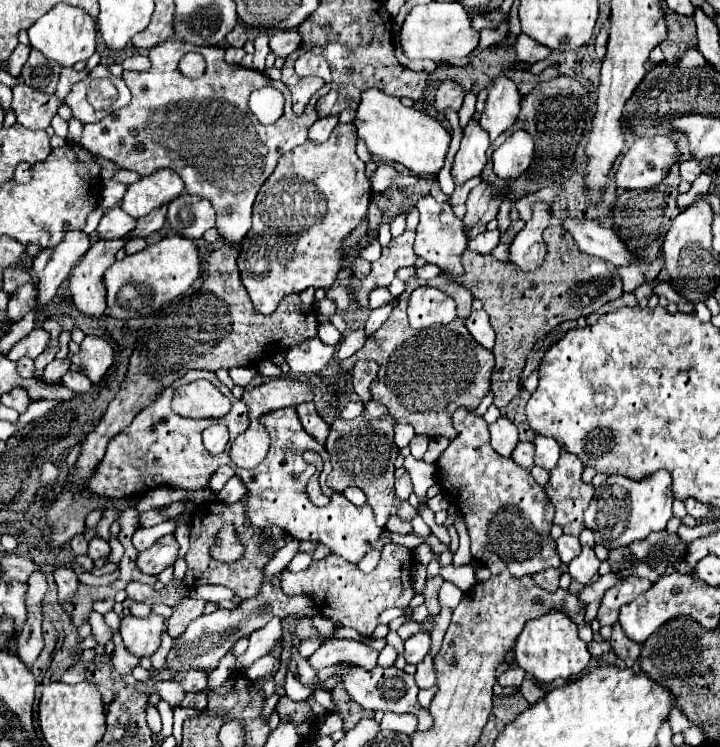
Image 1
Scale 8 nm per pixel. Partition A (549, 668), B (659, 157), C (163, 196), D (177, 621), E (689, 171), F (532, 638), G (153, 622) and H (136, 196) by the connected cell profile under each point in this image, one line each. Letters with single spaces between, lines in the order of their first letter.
A F
B
C H
D
E
G

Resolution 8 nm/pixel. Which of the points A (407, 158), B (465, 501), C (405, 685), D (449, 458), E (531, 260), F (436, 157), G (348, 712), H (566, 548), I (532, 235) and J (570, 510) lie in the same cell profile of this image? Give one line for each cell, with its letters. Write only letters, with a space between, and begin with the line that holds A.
A F
B D
C
E I
G
H
J

